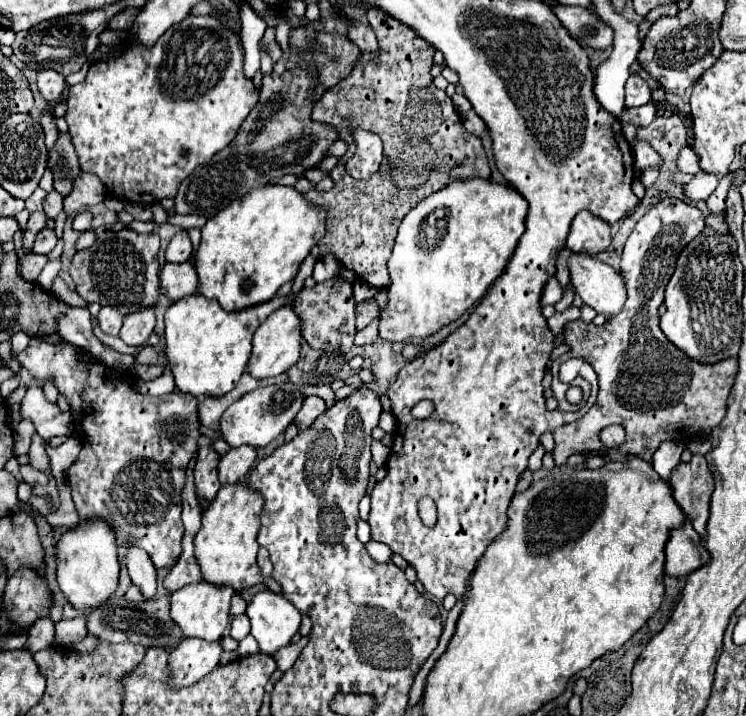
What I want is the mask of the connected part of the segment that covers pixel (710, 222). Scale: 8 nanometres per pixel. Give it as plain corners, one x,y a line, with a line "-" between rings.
720,211
720,213
708,213
708,215
706,215
706,227
714,229
716,233
730,233
728,221
726,221
726,211

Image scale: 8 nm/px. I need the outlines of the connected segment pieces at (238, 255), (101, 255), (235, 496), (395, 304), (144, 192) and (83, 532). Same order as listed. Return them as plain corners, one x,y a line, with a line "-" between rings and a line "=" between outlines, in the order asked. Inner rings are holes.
264,185
234,201
222,213
216,213
202,227
202,241
194,257
200,279
200,293
206,299
216,299
226,311
238,311
250,305
270,301
280,285
292,281
314,245
326,235
326,209
304,199
300,191
286,185
=
120,229
116,233
108,231
100,235
92,247
82,249
74,255
70,275
76,283
76,293
86,299
88,303
100,303
100,305
112,305
120,309
124,315
134,313
142,307
156,305
158,297
158,273
160,273
160,263
158,263
158,249
160,249
160,237
156,233
136,233
132,229
=
238,481
234,485
220,487
216,499
202,515
202,527
194,537
196,545
196,561
202,569
204,581
214,585
232,585
236,591
252,587
256,583
266,583
270,589
274,587
278,593
278,583
272,579
264,579
256,565
258,543
256,535
260,529
262,515
262,493
254,493
246,481
=
472,179
472,181
452,181
450,185
446,185
446,189
440,189
436,191
434,195
426,197
424,201
420,201
406,217
404,221
400,223
400,229
398,229
398,237
396,237
396,243
394,243
394,249
392,249
392,257
390,257
390,277
392,277
392,283
388,287
388,305
386,309
382,311
382,321
380,321
380,337
394,343
394,341
408,341
412,337
428,337
432,333
436,333
440,327
448,325
450,321
458,319
460,315
464,315
466,309
470,309
486,291
488,287
496,281
498,275
502,275
508,259
512,257
516,245
518,245
518,239
522,237
524,233
524,219
526,219
526,213
528,213
528,205
526,205
526,199
518,193
518,189
514,189
512,185
506,185
506,183
492,183
490,179
=
190,15
190,17
186,17
182,23
172,25
152,47
146,47
146,45
138,43
134,37
128,37
126,43
124,43
122,55
118,55
114,59
92,63
86,79
82,83
70,87
70,91
68,91
68,101
66,101
68,111
66,111
64,119
70,127
70,137
74,141
74,149
76,149
76,155
80,159
80,169
88,171
88,173
96,173
110,193
114,193
120,199
132,201
132,203
153,205
155,202
160,202
164,197
176,197
178,185
198,165
210,161
220,149
224,149
234,139
234,135
238,133
240,123
248,117
252,107
258,103
258,89
254,87
254,81
244,75
242,63
244,63
244,49
242,49
242,43
240,43
238,35
234,31
230,31
214,15
=
92,519
86,523
80,521
78,527
66,531
56,545
56,563
60,591
66,595
68,603
84,615
98,609
98,605
104,605
104,601
108,601
118,587
120,563
116,537
110,525
100,519

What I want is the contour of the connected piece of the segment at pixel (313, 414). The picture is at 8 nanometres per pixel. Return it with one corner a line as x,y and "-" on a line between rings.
314,395
306,397
302,409
298,411
298,417
294,419
294,425
296,425
298,433
302,433
304,429
308,429
310,423
312,423
320,413
324,413
324,411
326,411
326,403
324,403
322,397
314,397

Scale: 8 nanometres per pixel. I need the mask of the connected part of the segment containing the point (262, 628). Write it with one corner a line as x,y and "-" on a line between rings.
262,591
254,595
248,603
246,615
250,617
252,635
260,645
262,653
274,655
282,647
290,645
294,635
300,633
302,613
286,601
286,597
272,591

